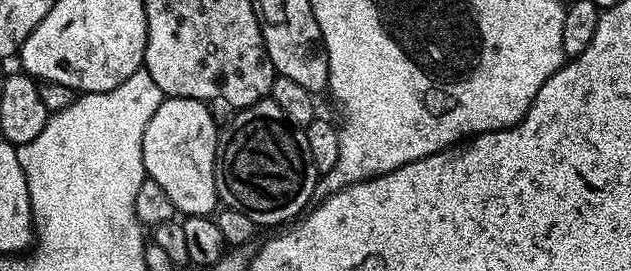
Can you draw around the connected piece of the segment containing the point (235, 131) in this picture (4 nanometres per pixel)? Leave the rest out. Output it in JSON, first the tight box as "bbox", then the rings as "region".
{"bbox":[216,98,320,226],"region":[[[269,98],[235,111],[233,115],[230,125],[220,136],[220,155],[216,161],[219,201],[240,214],[248,214],[255,226],[282,224],[302,211],[305,213],[306,203],[314,200],[314,186],[320,179],[320,173],[314,169],[312,154],[308,154],[305,131],[294,128],[292,122],[284,118],[284,110],[280,110],[276,102]]]}

